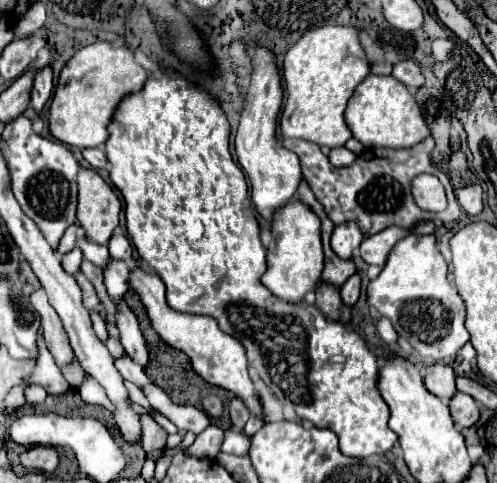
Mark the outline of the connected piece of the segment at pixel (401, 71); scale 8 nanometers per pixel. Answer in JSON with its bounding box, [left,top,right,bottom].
[392,60,424,88]

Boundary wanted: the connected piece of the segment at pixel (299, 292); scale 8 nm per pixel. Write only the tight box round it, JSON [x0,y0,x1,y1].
[262,200,324,304]

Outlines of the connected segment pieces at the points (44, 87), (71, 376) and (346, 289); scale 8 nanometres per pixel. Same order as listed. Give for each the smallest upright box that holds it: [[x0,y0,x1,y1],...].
[[32,64,52,112],[62,362,86,386],[340,274,360,306]]

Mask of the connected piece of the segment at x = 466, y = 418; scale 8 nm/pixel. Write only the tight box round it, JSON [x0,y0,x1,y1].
[450,392,480,426]

